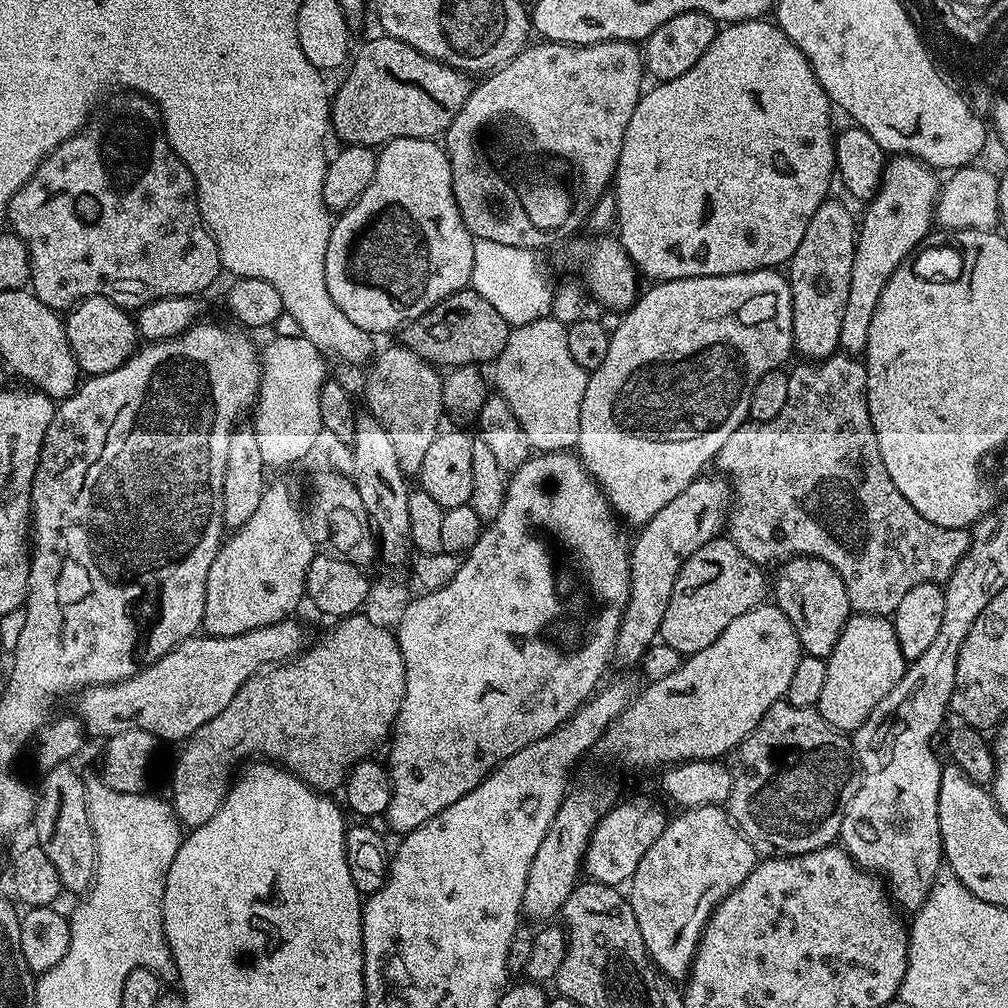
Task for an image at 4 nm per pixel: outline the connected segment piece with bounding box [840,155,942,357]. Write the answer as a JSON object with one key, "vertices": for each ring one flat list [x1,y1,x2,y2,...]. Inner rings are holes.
{"vertices":[[897,155,885,163,880,191,873,200,867,201,865,208,868,209,864,212,864,224,862,220,856,233,856,257,850,270,850,294,846,298,846,310,842,314,840,335,840,348,847,355,859,357,863,353,864,347,868,344,870,322,886,282,892,277,894,270,901,267,928,240,926,239,928,231,934,228,934,205,942,183,941,177,936,176,939,175,933,169,920,160,912,159,911,156]]}

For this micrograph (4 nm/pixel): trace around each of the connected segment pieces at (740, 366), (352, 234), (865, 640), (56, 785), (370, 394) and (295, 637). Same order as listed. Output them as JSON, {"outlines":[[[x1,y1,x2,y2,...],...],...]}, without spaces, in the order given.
{"outlines":[[[759,268,756,272,743,272,742,274,730,274,729,276,695,276,694,278,682,278,681,280,662,280,651,285,652,289,641,291,638,299,627,312,619,317,619,324,616,328,611,329,608,338,608,349,606,350,606,358,602,362,602,366,591,369,588,377,588,385,586,386,586,398,582,398,582,422,578,430,578,442,576,448,580,461,584,464,584,469,588,475,596,481,596,485,604,493,612,511,621,521,625,520,628,524,636,524,635,526,643,526,650,522,650,518,654,518,654,514,658,514,658,510,662,510,662,506,666,506,666,502,674,502,674,498,678,498,678,494,682,494,682,490,686,490,686,486,690,486,705,471,707,464,711,465,716,459,718,450,722,450,722,446,726,442,726,438,730,438,730,434,734,434,734,430,738,430,740,424,745,423,749,419,748,407,750,406,750,394,754,390,754,386,758,382,758,378,762,378,762,374,777,371,788,360,788,355,793,355,792,346,792,291,788,285,788,277,783,271,776,268]],[[398,138,379,149,370,186,335,217,324,259,326,290,330,290,334,306,354,326,369,334,395,333,440,300,471,285,476,240,463,221,452,189,453,179,447,151,435,139]],[[849,615,834,650,826,657,826,686,818,710,838,732,855,733,866,718,894,690,902,678,906,661,896,637,896,625,887,616]],[[58,764,49,769,40,788,38,784,34,817,35,843,46,854,46,858,54,862,54,870,58,870,61,889,65,893,84,894,92,887,96,875,96,843,88,817,84,780,68,764]],[[403,346,388,348,367,369,366,379,362,384,362,397,368,403,367,411,390,434,394,442,394,451,405,474,419,473,422,458,430,442,441,431,440,419,445,419,443,406,443,384,441,373,433,365,418,358,410,349]],[[295,619,279,620,270,626,262,626,237,636,210,636,197,634,174,646,158,662,146,666,128,680,119,680,113,684,96,684,83,689,75,697,75,715,83,722,85,729,101,738,122,734,122,730,146,730,156,736,157,741,177,740,183,742,192,736,214,714,222,714,230,706,230,698,257,672,265,671,269,666,285,663,297,655,305,645,304,632,295,624]]]}

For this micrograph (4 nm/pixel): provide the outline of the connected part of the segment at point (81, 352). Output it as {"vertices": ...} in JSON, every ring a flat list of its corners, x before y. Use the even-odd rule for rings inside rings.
{"vertices":[[91,296,67,313,63,321,66,338,73,350,81,373,101,376,104,372,118,370,138,351,136,321,125,309,105,296]]}

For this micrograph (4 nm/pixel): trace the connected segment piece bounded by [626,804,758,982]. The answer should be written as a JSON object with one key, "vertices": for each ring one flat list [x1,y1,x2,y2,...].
{"vertices":[[704,804,679,814,681,816,673,815,669,819,658,842,646,850,626,892,653,965,661,973,664,971,672,982,687,977,700,936,716,905,722,903,758,863,756,848,740,833,721,805]]}

